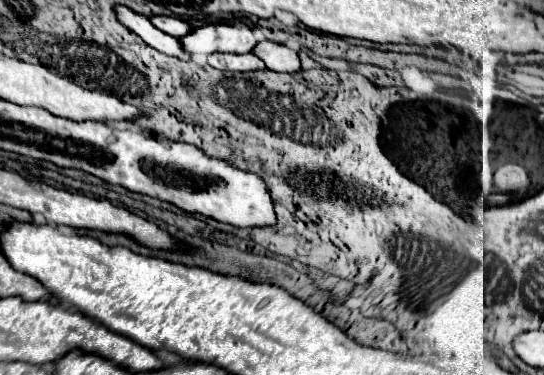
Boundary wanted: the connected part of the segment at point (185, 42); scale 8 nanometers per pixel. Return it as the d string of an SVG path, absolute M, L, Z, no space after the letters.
M238 21L234 25L204 25L190 31L180 43L188 55L212 55L216 51L250 53L256 45L256 35L246 23Z

